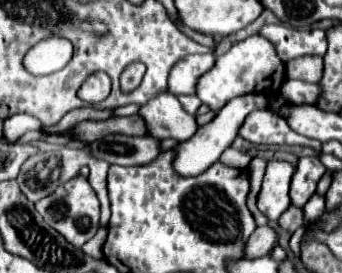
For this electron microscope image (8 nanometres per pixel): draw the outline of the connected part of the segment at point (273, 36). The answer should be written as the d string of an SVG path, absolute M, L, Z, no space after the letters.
M264 25L260 29L260 35L270 39L282 57L284 63L288 63L294 57L302 55L324 55L326 53L326 31L324 29L292 29L282 25Z

